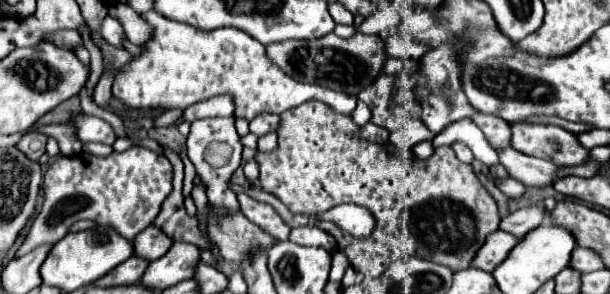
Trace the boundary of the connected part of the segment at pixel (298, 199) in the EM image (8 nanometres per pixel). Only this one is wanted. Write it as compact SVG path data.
M306 101L294 109L284 111L280 117L282 125L278 131L278 149L272 153L256 153L256 161L262 173L258 177L260 189L276 195L296 215L322 215L340 203L358 203L370 209L376 219L376 227L368 239L352 239L346 233L342 235L340 229L334 229L334 223L318 221L320 229L336 239L338 249L348 257L348 261L354 267L368 271L370 277L380 277L390 263L400 263L400 269L406 271L406 259L403 257L438 261L440 265L448 265L452 271L466 269L480 245L484 245L486 235L496 231L500 221L496 201L480 185L472 165L462 163L450 145L438 147L426 161L414 155L398 157L398 151L392 145L378 145L360 139L360 125L356 125L352 117L340 115L320 101Z

